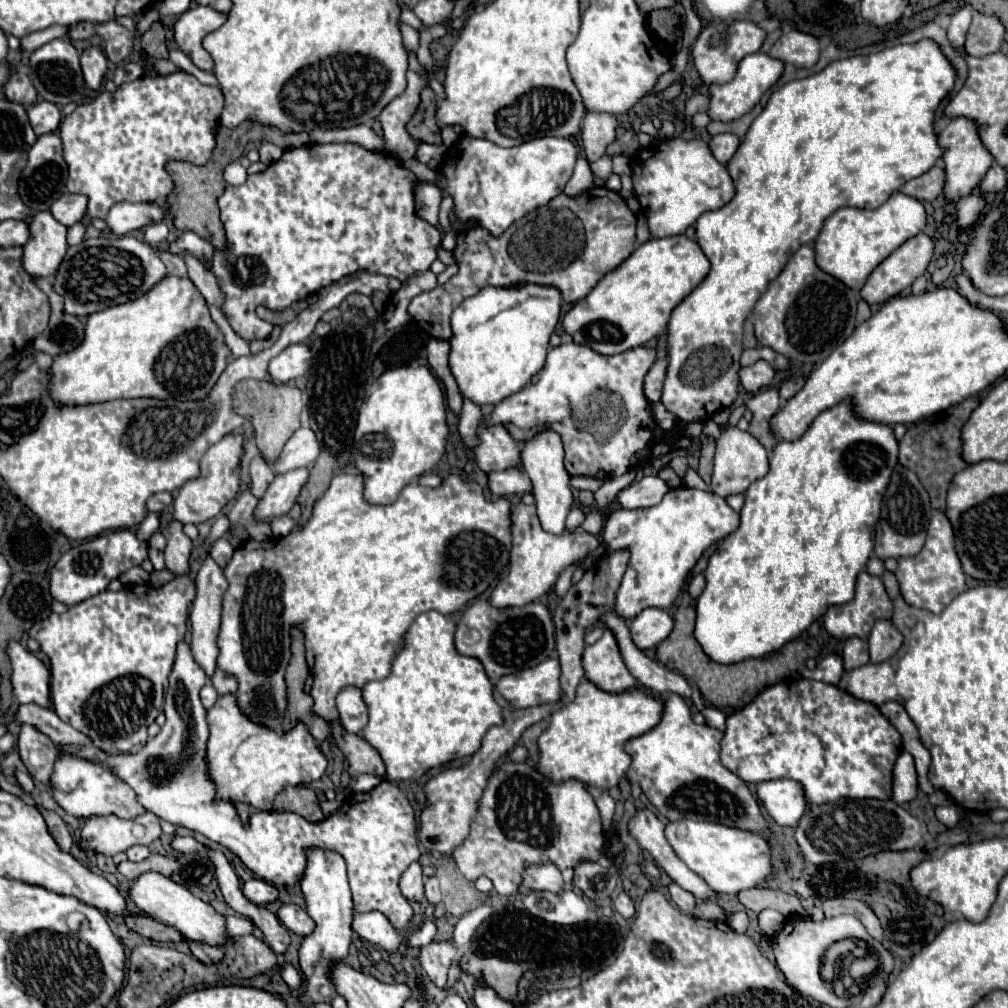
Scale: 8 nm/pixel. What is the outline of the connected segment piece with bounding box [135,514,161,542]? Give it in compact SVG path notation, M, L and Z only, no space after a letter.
M147 514L147 518L141 522L141 526L137 528L137 538L139 540L149 540L149 536L153 534L153 532L157 532L159 530L159 526L161 526L161 522L159 522L159 518L157 518L157 514Z

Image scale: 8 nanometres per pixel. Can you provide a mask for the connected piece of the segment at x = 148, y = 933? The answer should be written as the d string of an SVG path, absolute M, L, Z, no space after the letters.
M127 916L125 922L131 930L135 930L137 934L141 934L143 938L149 938L153 942L183 942L183 936L175 928L155 922L149 916Z

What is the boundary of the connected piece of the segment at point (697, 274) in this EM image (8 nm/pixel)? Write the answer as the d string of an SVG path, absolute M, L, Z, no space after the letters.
M683 234L669 238L653 238L641 244L639 248L635 248L635 252L625 262L621 262L613 272L607 272L583 300L575 302L573 308L563 316L561 326L573 338L575 344L585 344L603 356L613 356L637 348L665 330L671 310L685 296L689 296L689 292L693 292L697 284L701 284L707 272L709 272L709 260L705 258L705 254L701 252L695 240L689 240Z

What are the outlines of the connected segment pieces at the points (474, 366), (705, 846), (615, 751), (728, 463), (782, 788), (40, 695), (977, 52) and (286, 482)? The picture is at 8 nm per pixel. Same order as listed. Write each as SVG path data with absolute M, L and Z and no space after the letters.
M525 284L519 288L493 288L487 286L475 296L465 298L451 316L453 336L449 338L449 366L457 380L463 398L477 406L499 404L505 396L519 392L531 378L545 366L545 356L549 352L549 336L553 334L561 314L561 292L551 286Z
M683 820L683 838L679 838L677 834L679 824L681 822L667 824L665 836L669 844L673 846L675 854L719 894L739 894L741 890L763 886L773 874L771 846L761 834L713 822Z
M585 680L577 688L577 696L571 704L551 716L547 730L539 736L539 764L537 770L549 776L553 784L565 780L579 780L599 790L609 790L625 776L631 756L623 750L631 738L649 732L661 720L663 704L643 688L635 688L625 694L609 694Z
M737 428L723 430L715 450L715 470L713 470L713 482L709 486L717 496L725 498L731 494L743 494L749 488L749 484L763 478L767 472L769 472L767 452L749 432Z
M769 780L757 784L757 796L779 826L797 826L805 812L803 788L795 780Z
M9 642L7 656L11 662L13 696L19 704L39 704L49 708L49 670L19 642Z
M975 12L971 28L967 32L965 52L969 56L987 56L999 52L1003 38L1005 38L1005 28L999 22L999 18Z
M297 468L287 474L275 476L275 480L269 484L265 496L259 500L253 516L259 522L271 522L277 516L285 516L291 506L297 502L297 496L309 478L309 468Z

